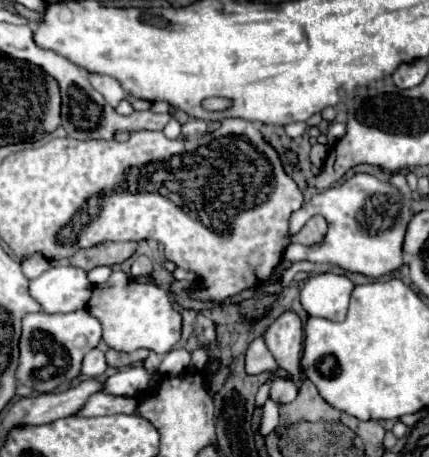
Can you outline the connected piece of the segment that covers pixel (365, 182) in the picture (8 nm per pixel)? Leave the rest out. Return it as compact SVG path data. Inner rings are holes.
M355 174L341 186L327 188L315 194L289 218L289 234L297 234L309 216L321 214L327 220L327 236L323 242L303 246L291 242L283 250L283 258L289 262L331 262L349 272L359 272L369 278L385 276L403 266L403 232L407 220L411 220L411 208L403 204L403 194L387 182L369 174Z

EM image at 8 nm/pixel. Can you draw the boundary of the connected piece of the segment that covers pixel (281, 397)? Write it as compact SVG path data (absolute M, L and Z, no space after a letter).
M273 378L271 388L269 388L269 398L277 404L287 404L295 400L297 396L297 386L289 378Z

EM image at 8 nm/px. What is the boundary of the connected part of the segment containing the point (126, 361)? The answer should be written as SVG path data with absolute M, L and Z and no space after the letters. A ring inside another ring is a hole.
M141 348L135 352L117 352L117 350L107 350L107 364L113 368L127 368L137 362L143 362L149 356L149 350Z

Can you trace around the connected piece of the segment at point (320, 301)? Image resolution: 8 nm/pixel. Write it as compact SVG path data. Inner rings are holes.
M319 274L301 288L301 304L309 316L321 316L333 322L345 320L353 282L339 274Z

